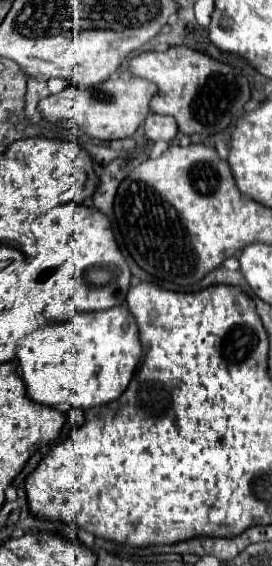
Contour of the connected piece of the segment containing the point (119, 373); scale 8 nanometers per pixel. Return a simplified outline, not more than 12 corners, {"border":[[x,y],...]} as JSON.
{"border":[[126,306],[46,324],[18,348],[42,406],[116,400],[140,362]]}

